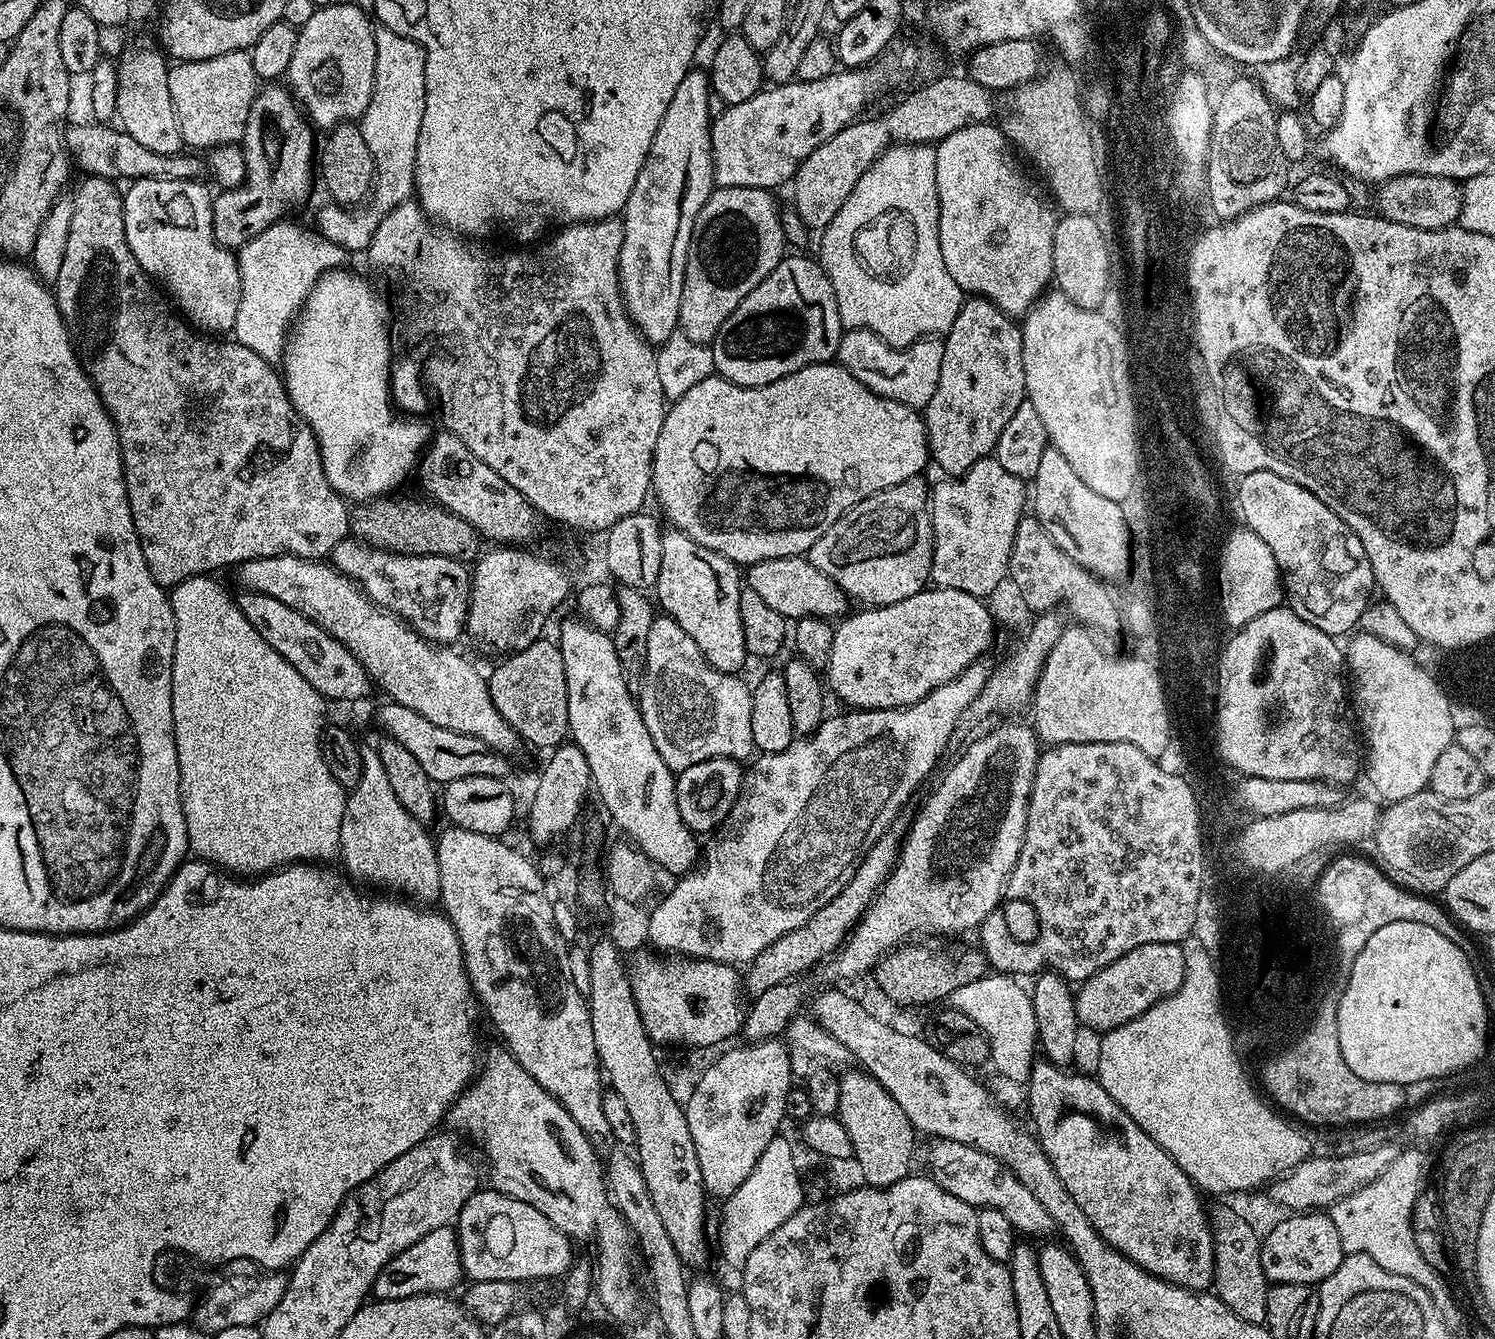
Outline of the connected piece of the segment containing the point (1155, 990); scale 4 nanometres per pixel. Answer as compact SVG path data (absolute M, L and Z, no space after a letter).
M1154 942L1138 946L1110 962L1110 966L1098 970L1098 974L1075 989L1076 1016L1085 1029L1093 1028L1096 1034L1109 1032L1138 1018L1159 1000L1173 996L1185 978L1186 958L1180 944Z

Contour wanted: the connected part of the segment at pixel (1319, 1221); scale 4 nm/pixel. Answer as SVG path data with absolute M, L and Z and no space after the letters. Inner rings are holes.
M1324 1210L1288 1214L1285 1217L1269 1230L1268 1237L1263 1237L1260 1245L1262 1270L1273 1285L1298 1283L1318 1286L1330 1278L1338 1266L1342 1266L1346 1255L1332 1217Z

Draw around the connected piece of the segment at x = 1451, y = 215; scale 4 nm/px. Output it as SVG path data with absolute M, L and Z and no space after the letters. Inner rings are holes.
M1402 174L1383 181L1374 192L1375 207L1380 208L1385 220L1402 226L1418 226L1422 230L1446 228L1460 219L1464 194L1461 185L1449 176L1434 174Z

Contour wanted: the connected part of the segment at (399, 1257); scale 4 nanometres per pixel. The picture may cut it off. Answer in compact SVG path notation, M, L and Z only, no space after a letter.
M451 1227L430 1230L426 1238L418 1238L414 1246L399 1252L393 1260L378 1274L372 1284L371 1295L376 1300L397 1300L422 1294L448 1294L464 1276L464 1267L460 1261L460 1247L455 1231Z

